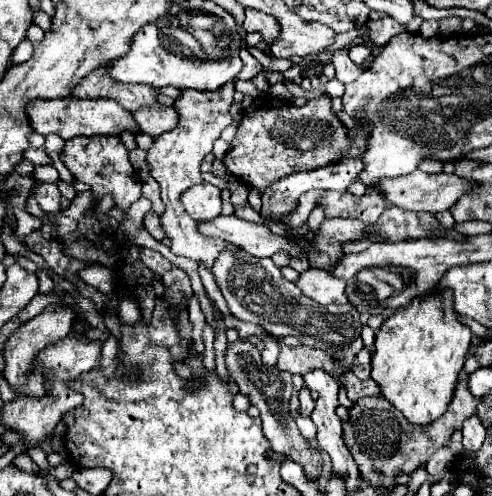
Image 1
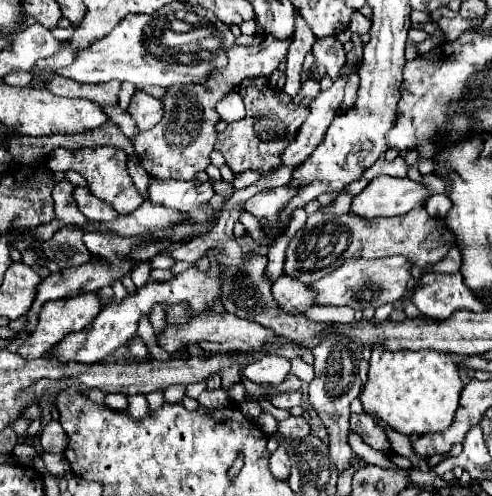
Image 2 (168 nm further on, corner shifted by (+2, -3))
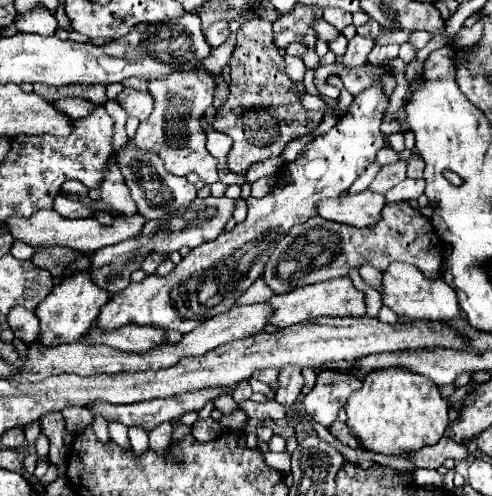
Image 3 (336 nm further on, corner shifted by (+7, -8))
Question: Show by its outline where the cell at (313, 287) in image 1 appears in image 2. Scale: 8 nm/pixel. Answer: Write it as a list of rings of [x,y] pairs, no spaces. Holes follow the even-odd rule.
[[[280,275],[274,285],[272,293],[278,305],[286,311],[306,311],[314,303],[314,291],[310,291],[312,285],[298,283],[298,279],[290,279],[288,275]]]

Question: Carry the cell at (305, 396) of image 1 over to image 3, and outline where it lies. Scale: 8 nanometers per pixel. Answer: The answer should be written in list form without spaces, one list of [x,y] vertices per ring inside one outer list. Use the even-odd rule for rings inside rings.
[[[267,452],[265,454],[265,464],[269,464],[271,468],[283,472],[283,474],[289,474],[289,454],[287,452],[281,452],[281,454],[275,454],[275,452]]]

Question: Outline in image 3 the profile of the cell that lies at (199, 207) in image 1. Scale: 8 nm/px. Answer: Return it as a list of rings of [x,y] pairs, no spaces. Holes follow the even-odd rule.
[[[127,142],[119,150],[115,150],[115,160],[117,160],[121,174],[125,176],[125,184],[131,190],[131,196],[137,204],[137,212],[141,216],[145,216],[147,220],[161,218],[171,210],[189,206],[197,196],[195,186],[187,184],[185,178],[179,178],[179,176],[167,172],[165,166],[161,164],[161,160],[157,156],[153,156],[153,152],[143,152],[141,148],[133,148],[133,144]]]

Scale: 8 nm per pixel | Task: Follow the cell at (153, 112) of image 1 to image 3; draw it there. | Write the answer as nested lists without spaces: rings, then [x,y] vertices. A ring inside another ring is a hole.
[[[125,88],[117,96],[117,102],[129,116],[135,116],[139,120],[145,120],[153,110],[153,96],[149,96],[149,90],[141,92],[141,90]]]

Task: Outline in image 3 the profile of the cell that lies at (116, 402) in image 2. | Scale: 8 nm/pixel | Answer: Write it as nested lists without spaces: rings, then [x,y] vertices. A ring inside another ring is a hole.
[[[109,422],[109,434],[111,434],[111,440],[121,448],[121,450],[131,450],[131,444],[129,444],[129,438],[127,438],[127,428],[119,422]]]

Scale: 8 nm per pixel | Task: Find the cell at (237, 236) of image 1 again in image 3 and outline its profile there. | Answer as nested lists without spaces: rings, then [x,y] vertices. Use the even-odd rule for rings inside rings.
[[[39,210],[29,218],[21,216],[11,216],[9,222],[5,222],[7,232],[13,236],[13,240],[25,242],[33,248],[49,248],[49,246],[65,246],[65,248],[75,248],[83,252],[95,252],[97,248],[105,248],[123,240],[129,240],[137,236],[137,232],[143,228],[145,218],[141,214],[129,216],[129,218],[117,218],[113,226],[103,226],[95,218],[81,218],[81,220],[69,220],[57,214],[55,210]]]

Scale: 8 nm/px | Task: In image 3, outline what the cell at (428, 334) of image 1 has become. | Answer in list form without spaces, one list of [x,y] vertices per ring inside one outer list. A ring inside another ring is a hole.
[[[385,368],[371,372],[363,388],[347,400],[347,426],[359,440],[359,446],[385,456],[401,456],[417,452],[423,446],[433,446],[443,438],[449,426],[449,406],[441,398],[439,388],[405,368]]]

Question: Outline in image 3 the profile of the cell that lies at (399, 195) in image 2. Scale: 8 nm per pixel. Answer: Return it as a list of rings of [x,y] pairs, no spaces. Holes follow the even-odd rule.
[[[365,190],[361,194],[343,194],[333,200],[323,200],[317,204],[317,216],[325,220],[333,220],[347,226],[373,226],[381,218],[381,210],[385,206],[383,194],[375,194]]]

